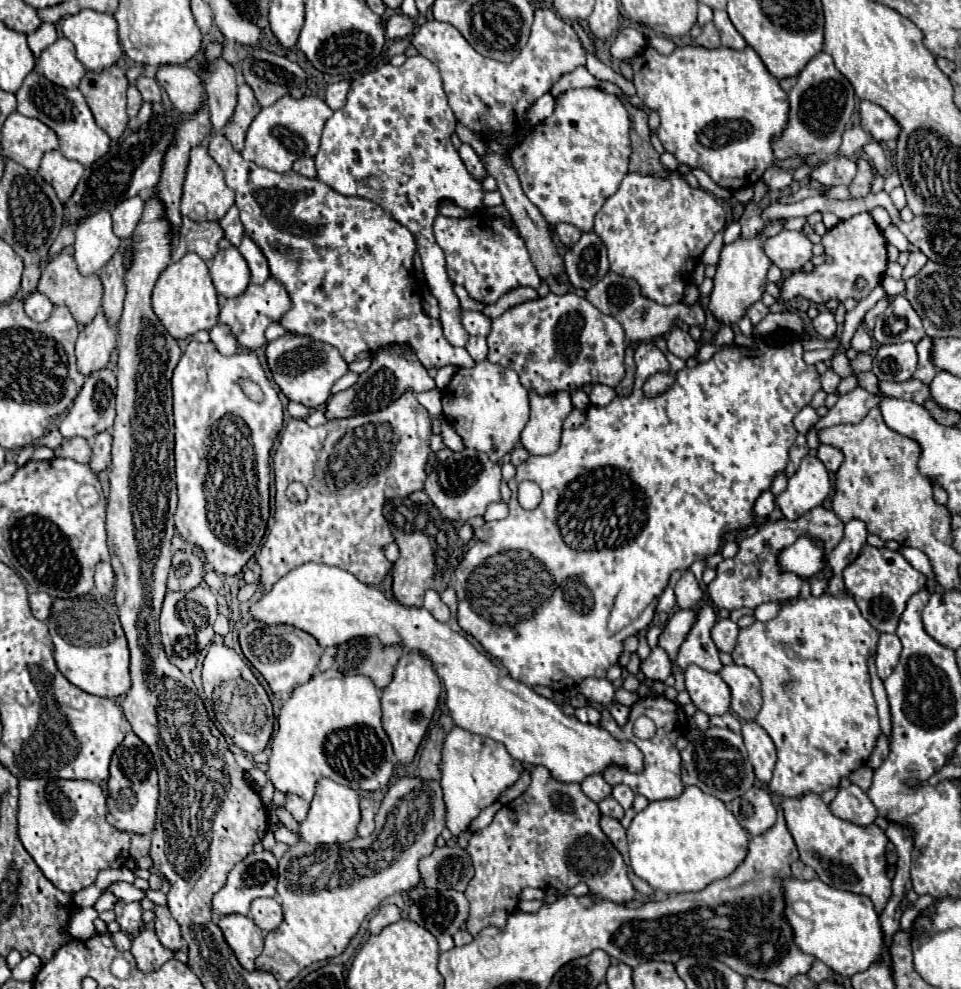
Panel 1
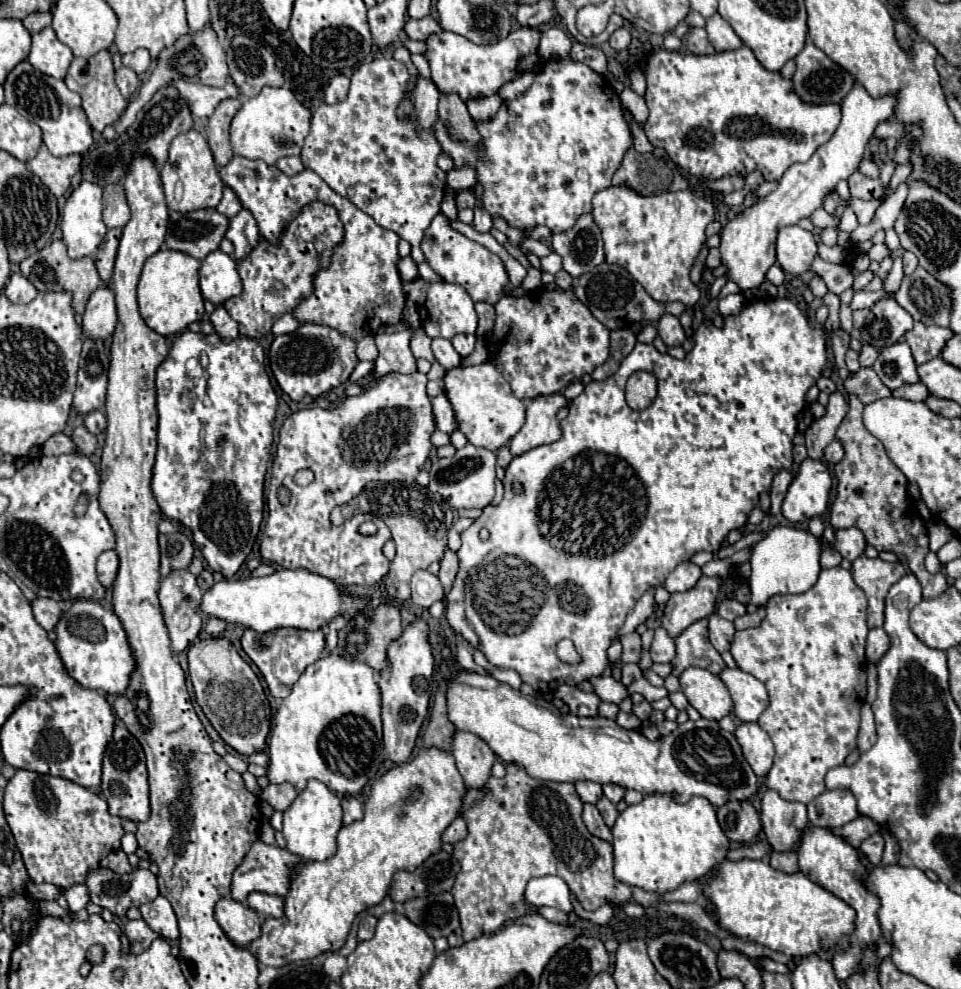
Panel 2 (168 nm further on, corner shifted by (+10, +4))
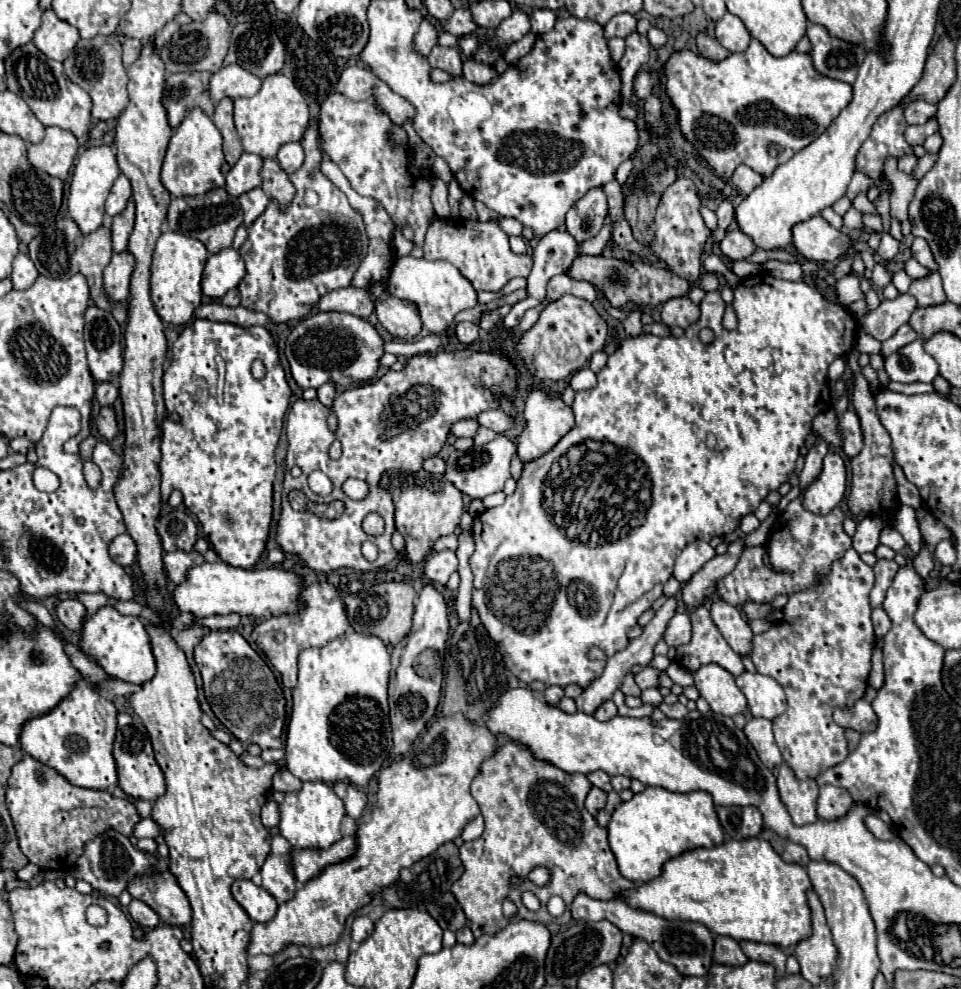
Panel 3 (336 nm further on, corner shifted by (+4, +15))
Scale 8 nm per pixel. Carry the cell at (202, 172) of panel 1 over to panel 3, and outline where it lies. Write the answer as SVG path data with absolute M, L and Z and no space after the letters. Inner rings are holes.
M192 109L170 139L168 153L162 165L162 183L174 197L204 195L210 189L224 187L222 163L224 163L224 153L222 153L220 131L200 109Z

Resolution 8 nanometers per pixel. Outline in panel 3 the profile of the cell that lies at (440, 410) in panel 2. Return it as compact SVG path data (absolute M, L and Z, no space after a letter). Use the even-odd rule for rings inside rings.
M500 409L482 411L478 415L478 423L488 427L488 429L492 429L492 431L496 431L496 433L504 433L504 431L508 431L512 427L512 419L504 411L500 411Z

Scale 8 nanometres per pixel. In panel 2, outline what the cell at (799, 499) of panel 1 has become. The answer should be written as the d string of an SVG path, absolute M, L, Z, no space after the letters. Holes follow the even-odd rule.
M806 458L798 476L792 480L782 504L782 514L794 524L802 524L828 510L832 476L824 462Z

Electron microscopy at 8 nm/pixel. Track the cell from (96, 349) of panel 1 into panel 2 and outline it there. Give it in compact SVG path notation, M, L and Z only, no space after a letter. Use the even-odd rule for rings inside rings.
M100 284L88 304L82 318L82 330L88 338L108 338L112 336L116 328L116 304L114 304L114 292L108 284Z

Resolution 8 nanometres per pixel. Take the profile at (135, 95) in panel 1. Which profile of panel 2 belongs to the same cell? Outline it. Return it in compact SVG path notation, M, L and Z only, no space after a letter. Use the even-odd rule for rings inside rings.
M122 66L120 70L116 70L116 86L120 88L122 96L126 100L130 100L132 94L138 90L138 76L136 76L136 72L132 68L128 68L128 66Z

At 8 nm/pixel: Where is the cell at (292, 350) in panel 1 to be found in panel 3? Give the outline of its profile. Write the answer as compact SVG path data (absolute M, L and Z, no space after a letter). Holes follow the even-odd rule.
M314 313L314 315L304 317L292 329L292 333L288 335L284 353L286 353L292 377L298 383L298 387L300 389L310 389L310 387L318 389L326 381L334 381L336 385L352 385L352 383L368 381L376 373L378 359L382 357L384 349L382 349L382 337L370 321L364 321L360 317L352 317L348 313Z

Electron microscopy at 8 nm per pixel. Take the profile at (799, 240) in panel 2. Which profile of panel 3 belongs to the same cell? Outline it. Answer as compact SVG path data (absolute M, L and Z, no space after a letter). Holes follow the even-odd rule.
M814 215L792 227L792 243L804 259L832 263L850 245L850 239L842 231L830 227L820 215Z

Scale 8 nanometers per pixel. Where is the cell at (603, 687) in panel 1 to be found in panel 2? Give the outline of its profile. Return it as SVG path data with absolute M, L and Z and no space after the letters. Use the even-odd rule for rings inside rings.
M598 676L598 678L592 678L590 680L592 686L594 686L594 692L602 698L602 702L614 702L614 704L620 704L624 698L628 698L628 688L614 680L612 676Z

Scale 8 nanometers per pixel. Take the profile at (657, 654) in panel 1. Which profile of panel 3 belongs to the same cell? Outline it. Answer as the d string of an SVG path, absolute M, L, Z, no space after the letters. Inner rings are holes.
M676 613L664 631L664 641L668 647L680 647L690 641L690 633L690 617L686 613Z

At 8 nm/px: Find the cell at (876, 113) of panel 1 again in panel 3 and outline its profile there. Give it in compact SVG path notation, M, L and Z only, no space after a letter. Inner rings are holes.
M916 101L904 111L908 125L924 125L934 115L936 115L936 105L930 105L926 101Z

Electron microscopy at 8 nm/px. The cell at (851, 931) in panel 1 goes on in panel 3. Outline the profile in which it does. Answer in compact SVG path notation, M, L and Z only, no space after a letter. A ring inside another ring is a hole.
M752 837L742 841L730 839L710 849L686 851L680 857L668 861L658 879L644 883L642 887L636 887L632 891L624 891L622 899L634 909L650 911L664 919L690 919L706 925L716 935L726 935L736 941L756 941L772 943L778 947L792 947L812 935L810 907L806 901L806 893L810 889L812 881L802 865L782 861L782 857L772 849L766 839Z

